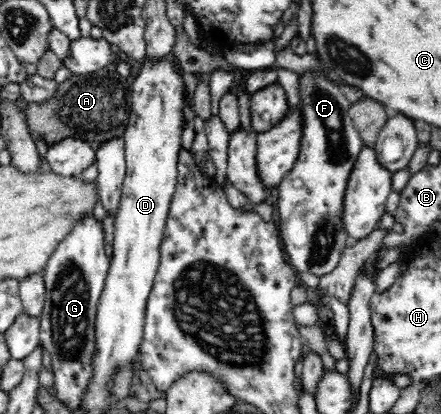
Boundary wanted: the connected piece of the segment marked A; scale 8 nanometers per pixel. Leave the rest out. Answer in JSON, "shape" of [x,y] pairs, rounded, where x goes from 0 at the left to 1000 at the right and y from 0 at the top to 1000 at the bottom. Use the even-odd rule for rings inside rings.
{"shape":[[[272,159],[234,162],[190,186],[163,181],[141,203],[116,239],[98,246],[50,246],[57,292],[75,338],[98,338],[107,350],[161,331],[193,343],[236,345],[279,329],[297,280],[299,191]]]}

